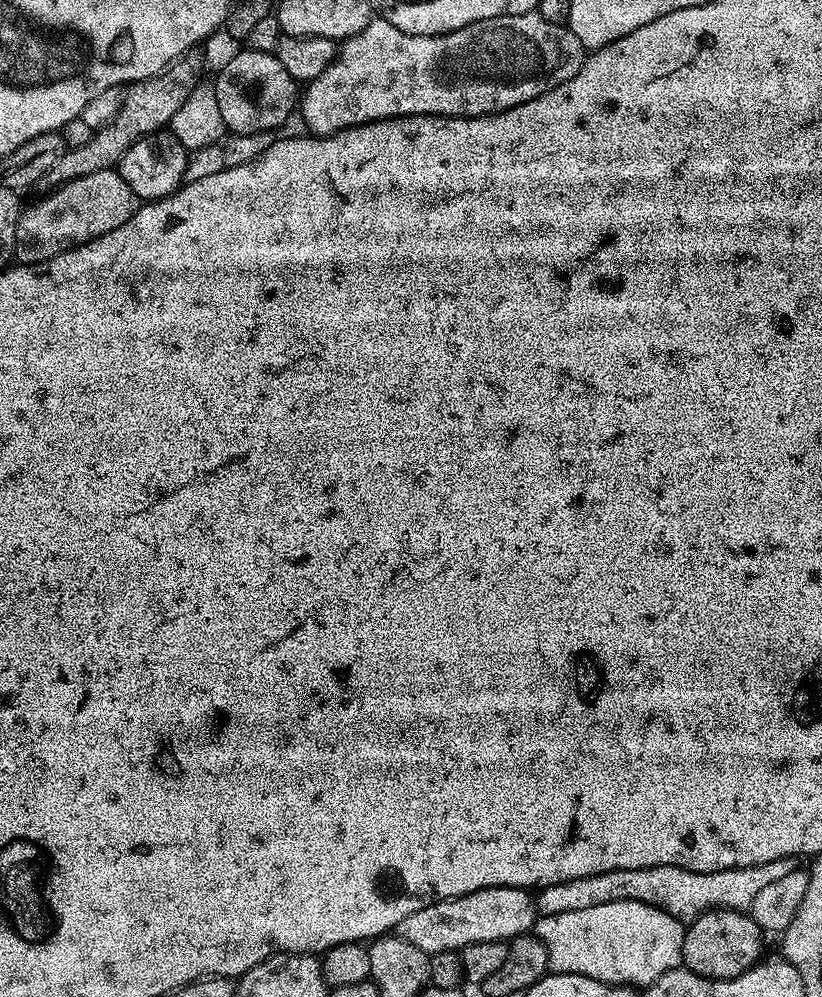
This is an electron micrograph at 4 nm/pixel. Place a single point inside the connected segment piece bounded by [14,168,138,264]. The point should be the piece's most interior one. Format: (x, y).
(75, 213)

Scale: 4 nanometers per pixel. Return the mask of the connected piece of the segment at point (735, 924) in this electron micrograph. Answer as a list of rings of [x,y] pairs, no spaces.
[[[713,908],[685,927],[682,942],[683,967],[712,980],[732,980],[749,972],[761,959],[760,947],[765,937],[747,911],[735,908]]]

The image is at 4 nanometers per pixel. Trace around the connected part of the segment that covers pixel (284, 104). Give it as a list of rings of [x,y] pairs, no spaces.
[[[243,50],[244,52],[236,52],[224,65],[220,68],[220,73],[217,74],[216,80],[214,79],[214,87],[218,94],[218,110],[222,113],[222,122],[225,129],[229,133],[237,136],[249,136],[250,134],[258,134],[259,132],[276,132],[286,122],[286,118],[293,115],[294,109],[298,104],[298,84],[290,78],[290,74],[286,74],[286,69],[282,67],[282,62],[278,62],[278,58],[271,52],[253,52],[251,50]]]

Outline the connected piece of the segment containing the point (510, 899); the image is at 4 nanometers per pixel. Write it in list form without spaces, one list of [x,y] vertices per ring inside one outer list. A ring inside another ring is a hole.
[[[483,888],[474,890],[465,896],[459,896],[453,900],[440,900],[437,904],[426,906],[410,918],[402,918],[394,930],[395,935],[400,936],[410,946],[418,946],[418,950],[429,954],[434,952],[455,952],[474,942],[490,942],[491,940],[511,941],[515,936],[523,936],[533,931],[538,919],[538,913],[533,900],[525,889],[522,888]]]

